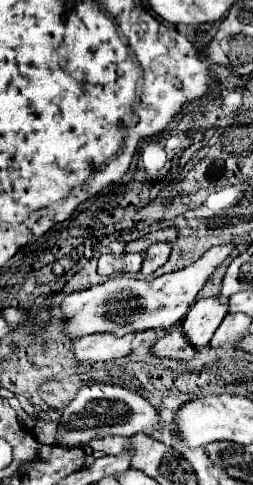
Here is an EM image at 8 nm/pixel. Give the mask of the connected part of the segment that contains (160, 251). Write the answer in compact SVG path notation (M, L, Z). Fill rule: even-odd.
M154 243L154 245L150 245L148 251L146 251L146 257L142 261L140 273L142 275L154 273L158 267L162 267L166 263L168 255L170 255L170 245L168 243Z

